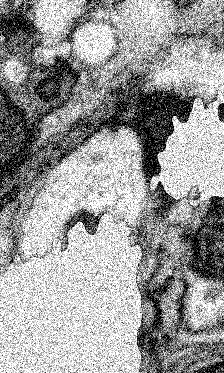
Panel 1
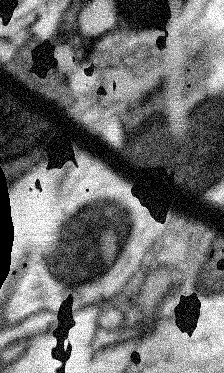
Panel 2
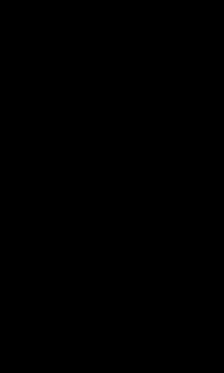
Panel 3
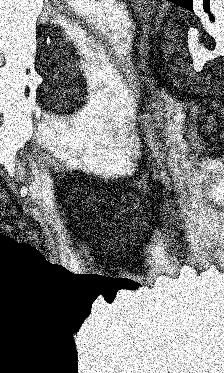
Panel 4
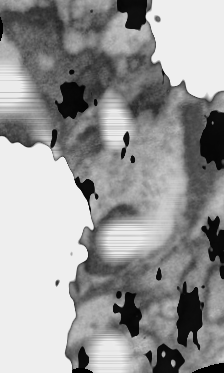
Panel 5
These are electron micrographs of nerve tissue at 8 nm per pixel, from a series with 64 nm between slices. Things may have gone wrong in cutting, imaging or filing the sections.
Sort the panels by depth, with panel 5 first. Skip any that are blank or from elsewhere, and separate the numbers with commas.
5, 1, 4, 2

